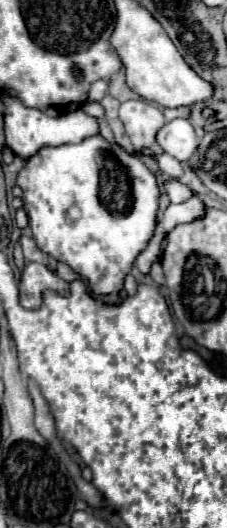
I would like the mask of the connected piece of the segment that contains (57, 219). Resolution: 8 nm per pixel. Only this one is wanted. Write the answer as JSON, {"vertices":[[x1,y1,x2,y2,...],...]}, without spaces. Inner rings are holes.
{"vertices":[[87,138,83,144,63,144,59,146,59,152,35,154,25,162,17,176,17,184,23,190,25,212,29,216,29,228,37,246,59,262,67,262,89,284,95,296,121,290,123,278,131,272,137,254,147,246,155,228,159,186,151,170,145,168,137,156,127,154,121,146,105,140,103,152,95,138],[109,150,111,168,105,168]]}

